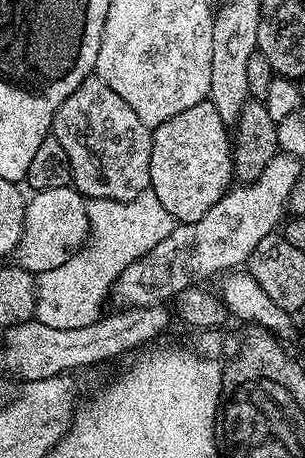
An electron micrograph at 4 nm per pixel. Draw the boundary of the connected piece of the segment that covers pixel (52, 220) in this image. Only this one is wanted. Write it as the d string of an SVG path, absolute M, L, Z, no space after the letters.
M72 185L59 189L33 191L31 195L31 233L24 236L23 242L16 249L16 266L34 273L59 269L63 261L67 261L70 255L80 251L86 239L89 238L89 218L85 212L86 202L85 196Z

